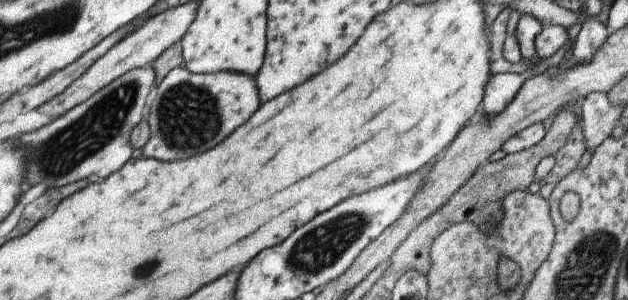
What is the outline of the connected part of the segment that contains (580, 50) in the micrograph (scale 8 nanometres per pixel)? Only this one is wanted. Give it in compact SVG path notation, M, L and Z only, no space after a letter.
M590 16L582 24L582 29L573 42L573 55L578 64L590 64L608 36L606 26L597 19L597 16Z

